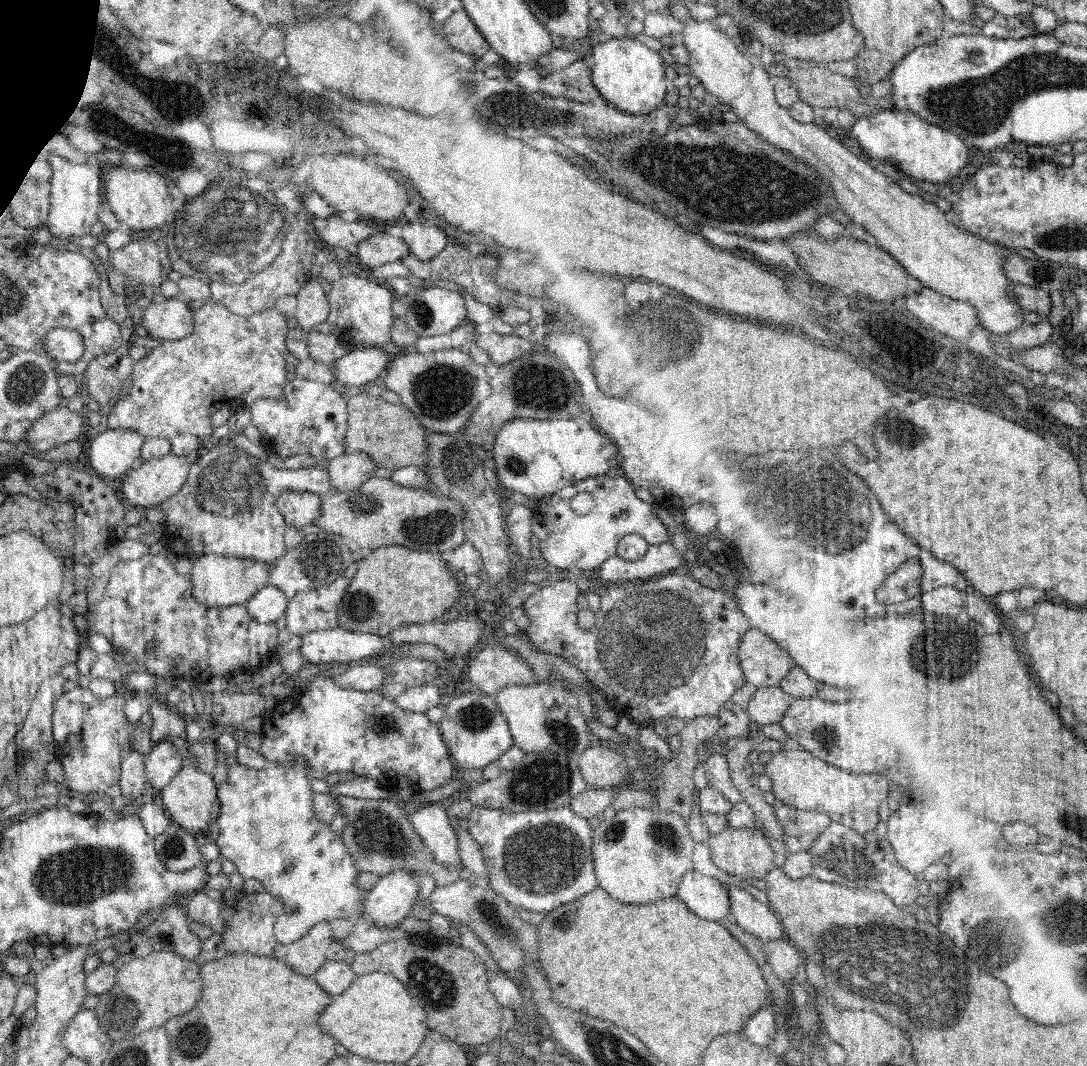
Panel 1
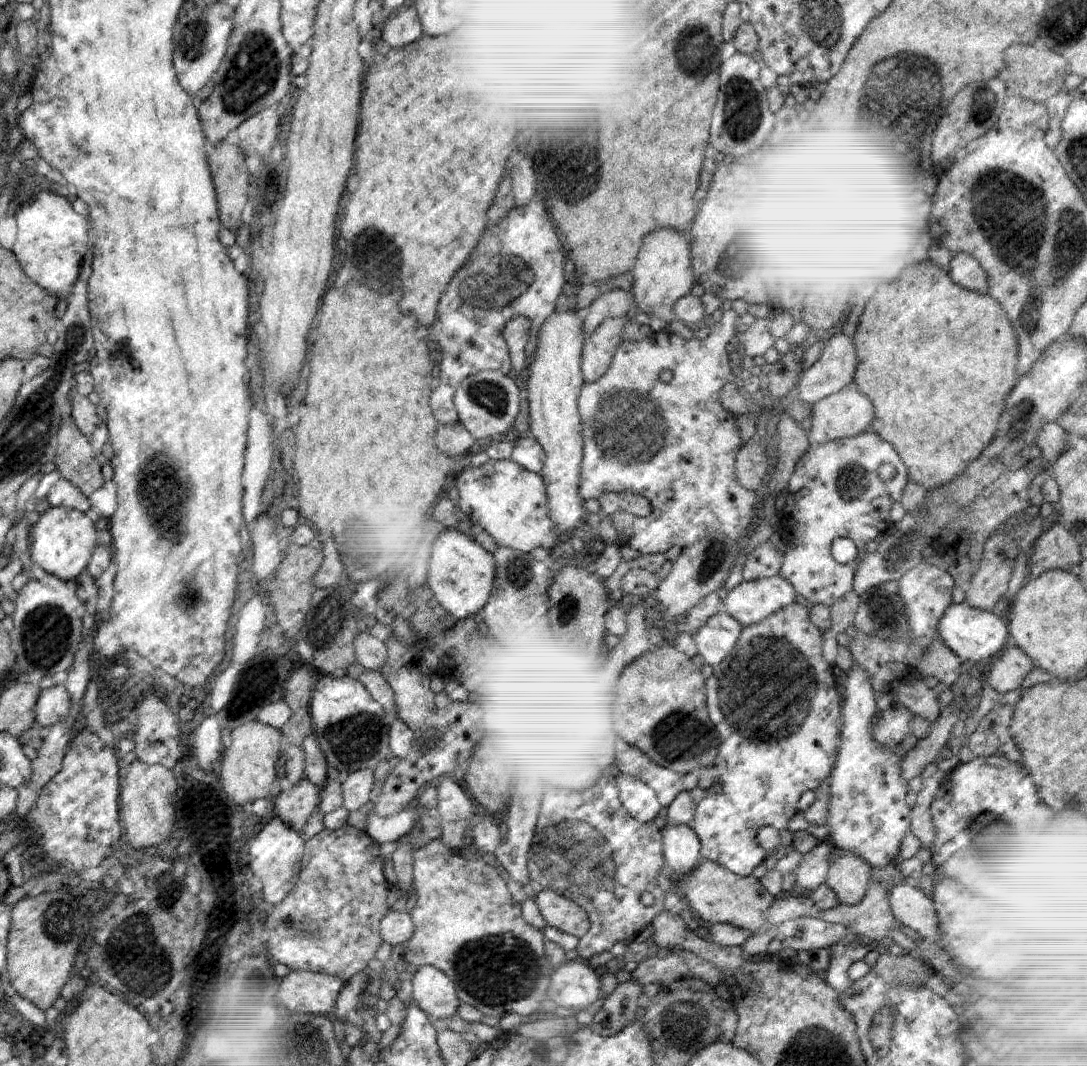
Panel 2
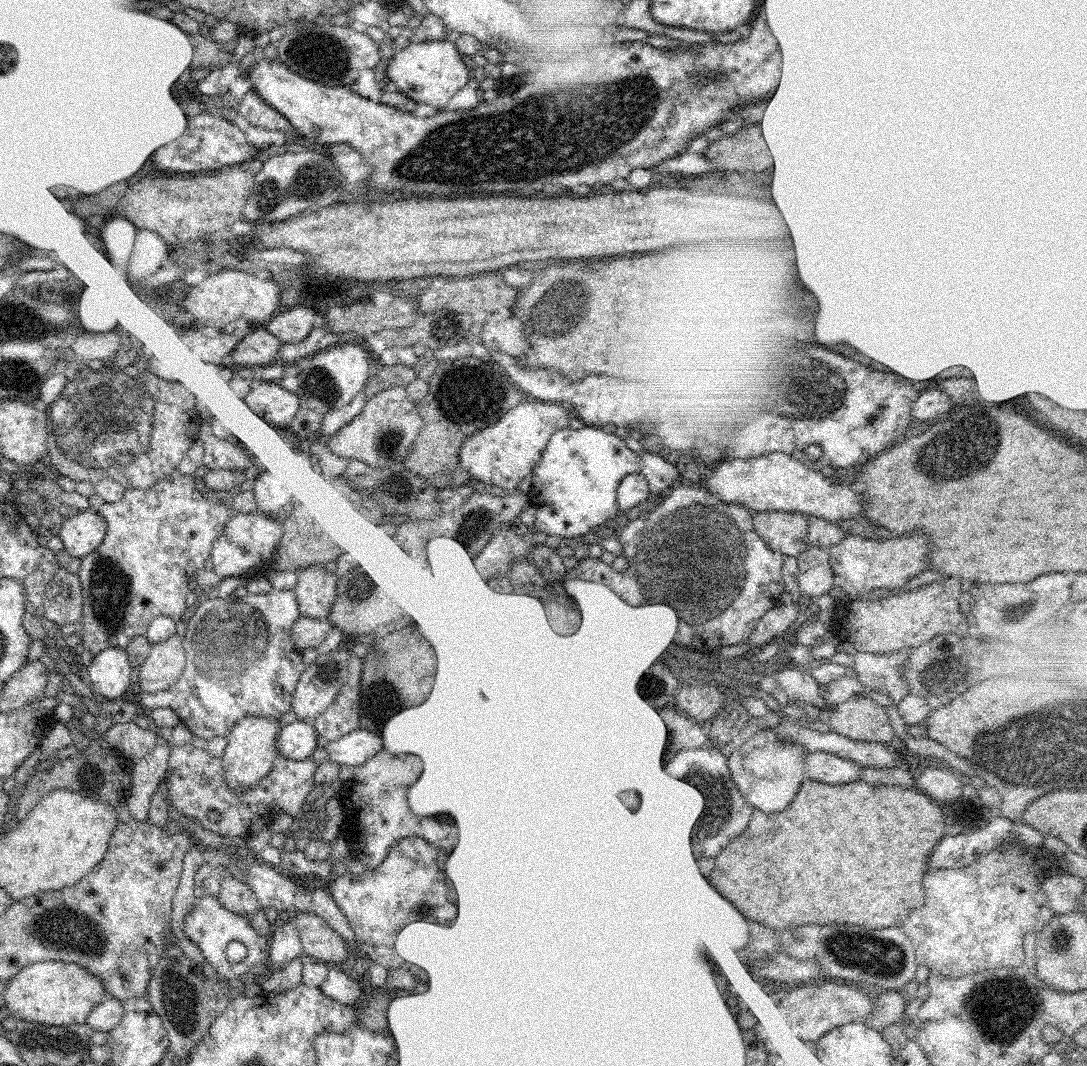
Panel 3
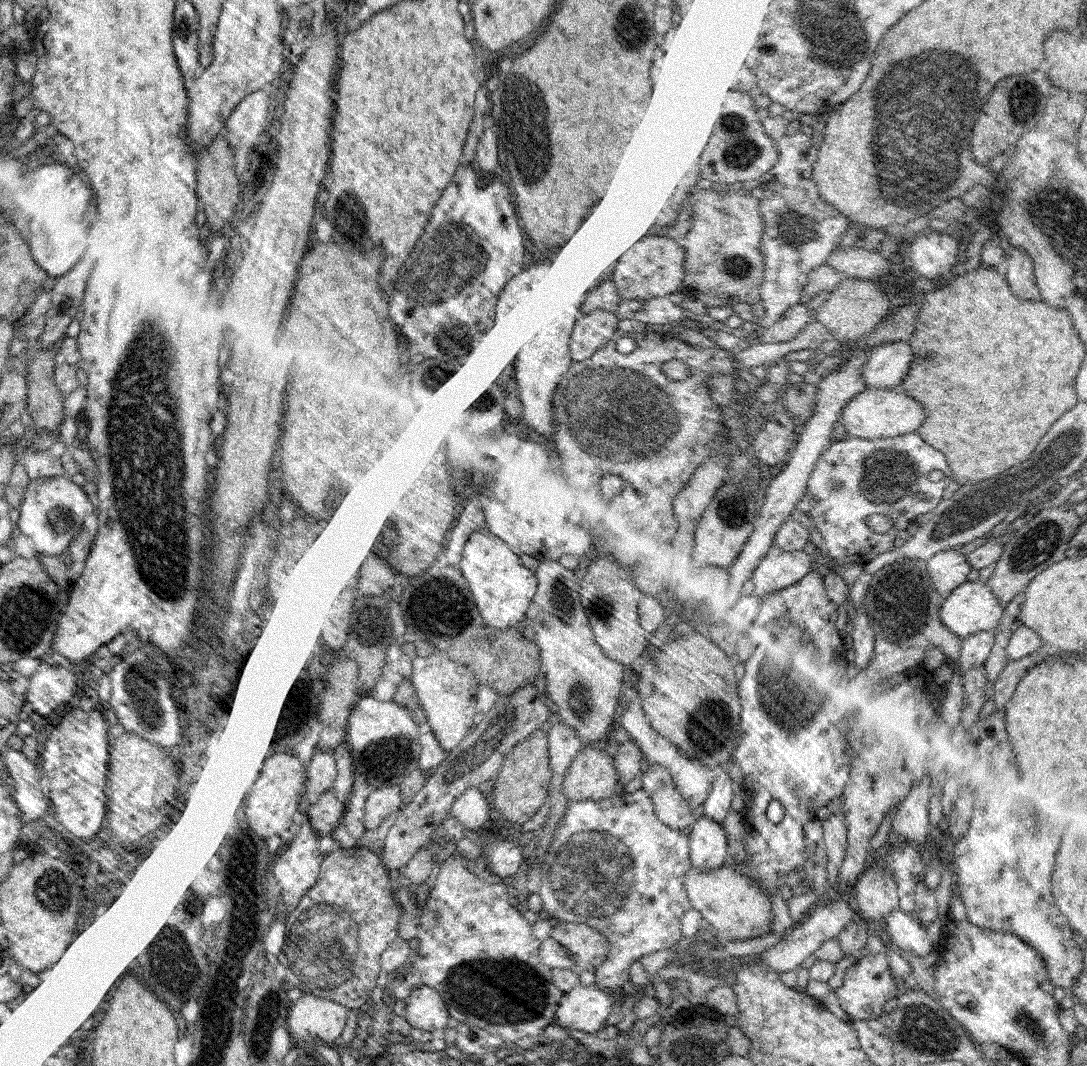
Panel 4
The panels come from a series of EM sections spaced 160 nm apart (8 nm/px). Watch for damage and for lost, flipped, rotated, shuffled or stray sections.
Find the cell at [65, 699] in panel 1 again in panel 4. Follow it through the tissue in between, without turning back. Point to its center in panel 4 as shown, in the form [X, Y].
[872, 982]

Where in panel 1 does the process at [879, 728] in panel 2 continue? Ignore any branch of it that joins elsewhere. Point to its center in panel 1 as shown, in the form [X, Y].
[266, 827]

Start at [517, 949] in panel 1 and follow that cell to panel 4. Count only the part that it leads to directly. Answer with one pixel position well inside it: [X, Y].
[950, 571]

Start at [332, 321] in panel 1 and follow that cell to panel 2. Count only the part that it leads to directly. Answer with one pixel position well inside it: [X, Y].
[358, 787]

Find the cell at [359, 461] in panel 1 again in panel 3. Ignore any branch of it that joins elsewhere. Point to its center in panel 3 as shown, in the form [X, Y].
[315, 589]

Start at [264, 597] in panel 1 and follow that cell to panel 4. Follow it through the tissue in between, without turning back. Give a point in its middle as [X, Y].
[709, 848]

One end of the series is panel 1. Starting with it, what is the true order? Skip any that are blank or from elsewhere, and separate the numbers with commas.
1, 3, 4, 2

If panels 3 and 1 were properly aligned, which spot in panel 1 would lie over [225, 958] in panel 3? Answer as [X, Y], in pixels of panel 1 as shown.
[82, 764]

